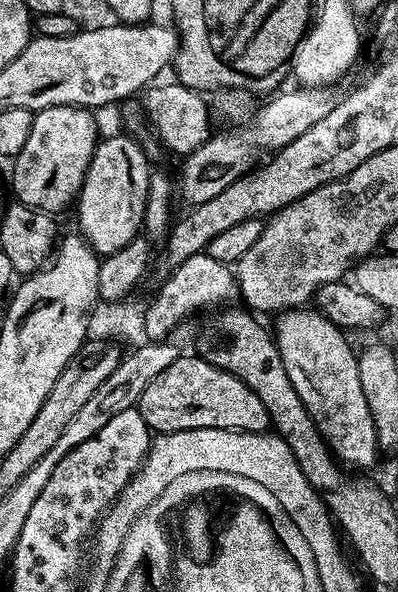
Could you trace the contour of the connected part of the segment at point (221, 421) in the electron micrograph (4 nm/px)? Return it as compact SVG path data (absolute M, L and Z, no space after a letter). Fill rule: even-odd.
M177 357L165 371L158 373L158 377L154 377L154 381L150 381L150 385L146 385L138 404L138 410L148 428L156 433L189 431L190 429L226 429L227 431L254 431L257 433L269 430L270 420L262 401L258 401L258 397L242 380L228 371L210 365L204 359L191 358Z

